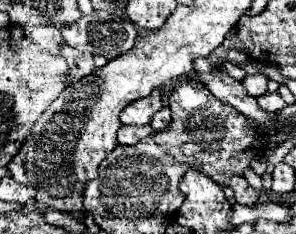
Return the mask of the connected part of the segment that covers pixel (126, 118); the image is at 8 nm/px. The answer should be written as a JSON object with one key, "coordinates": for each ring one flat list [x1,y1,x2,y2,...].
{"coordinates":[[153,89,153,93,149,93,149,97,143,97,143,99,129,103,121,111,119,119,123,125,145,125,151,121,153,113,157,113,161,107,163,107,161,93,159,93,159,89]]}

